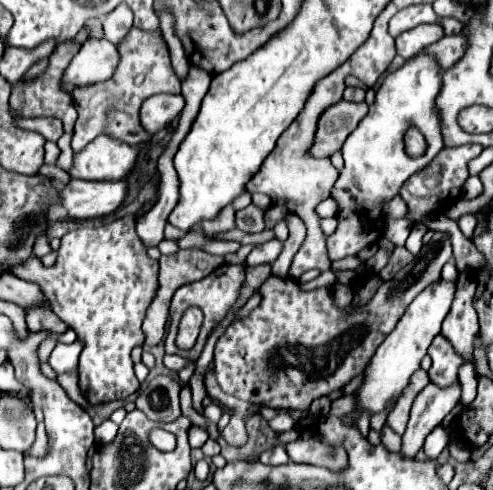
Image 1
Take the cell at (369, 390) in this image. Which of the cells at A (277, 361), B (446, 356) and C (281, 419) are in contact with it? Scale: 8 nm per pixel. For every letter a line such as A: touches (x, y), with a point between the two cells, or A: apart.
A: touches (398, 321)
B: touches (431, 343)
C: apart

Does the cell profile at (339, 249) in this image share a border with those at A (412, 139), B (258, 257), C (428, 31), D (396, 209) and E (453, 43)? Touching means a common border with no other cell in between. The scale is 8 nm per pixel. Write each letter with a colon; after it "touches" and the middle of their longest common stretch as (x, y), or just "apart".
A: touches (422, 135)
B: apart
C: touches (416, 54)
D: touches (382, 202)
E: touches (437, 58)

